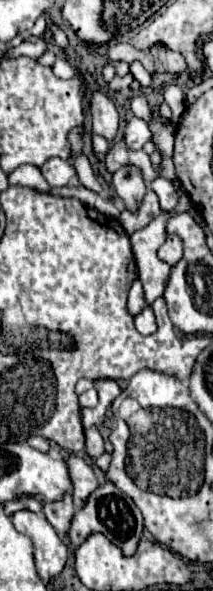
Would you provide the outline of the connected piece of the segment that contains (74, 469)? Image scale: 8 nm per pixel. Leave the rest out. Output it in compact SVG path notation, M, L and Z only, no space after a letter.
M70 456L68 466L70 466L72 482L74 482L74 492L72 492L74 506L76 510L80 510L86 504L88 496L98 488L98 480L96 480L94 470L78 456Z

